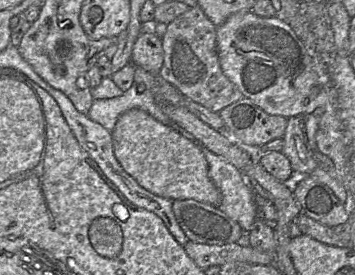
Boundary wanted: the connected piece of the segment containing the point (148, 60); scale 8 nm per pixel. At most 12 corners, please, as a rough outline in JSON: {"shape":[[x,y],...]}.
{"shape":[[156,22],[142,23],[132,49],[136,67],[158,74],[163,65],[162,37]]}

